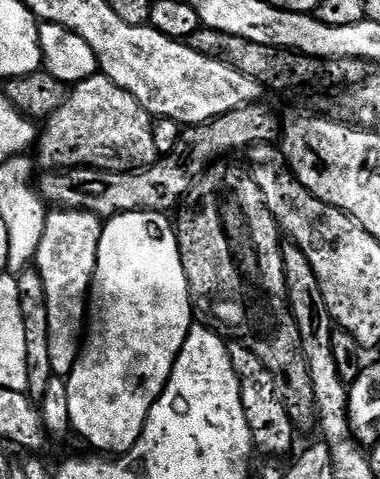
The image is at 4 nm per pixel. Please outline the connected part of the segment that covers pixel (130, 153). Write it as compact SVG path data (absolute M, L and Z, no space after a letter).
M94 73L89 79L76 84L66 94L63 105L55 109L50 119L44 120L35 144L35 163L45 171L63 171L70 167L94 167L96 171L139 171L156 163L159 156L155 149L153 132L154 116L150 115L127 89L119 89L107 76Z

